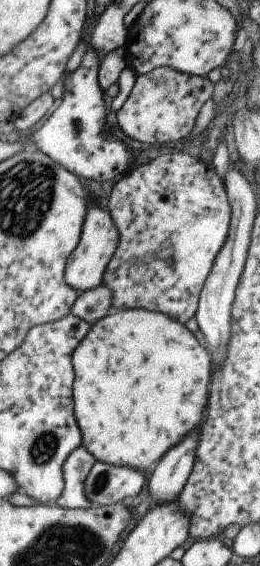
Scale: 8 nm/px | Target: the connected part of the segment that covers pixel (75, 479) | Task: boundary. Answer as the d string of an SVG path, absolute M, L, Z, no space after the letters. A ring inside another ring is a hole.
M83 444L69 453L62 465L64 488L61 497L57 499L57 506L83 509L93 506L85 495L85 479L95 462L95 457L83 447Z

